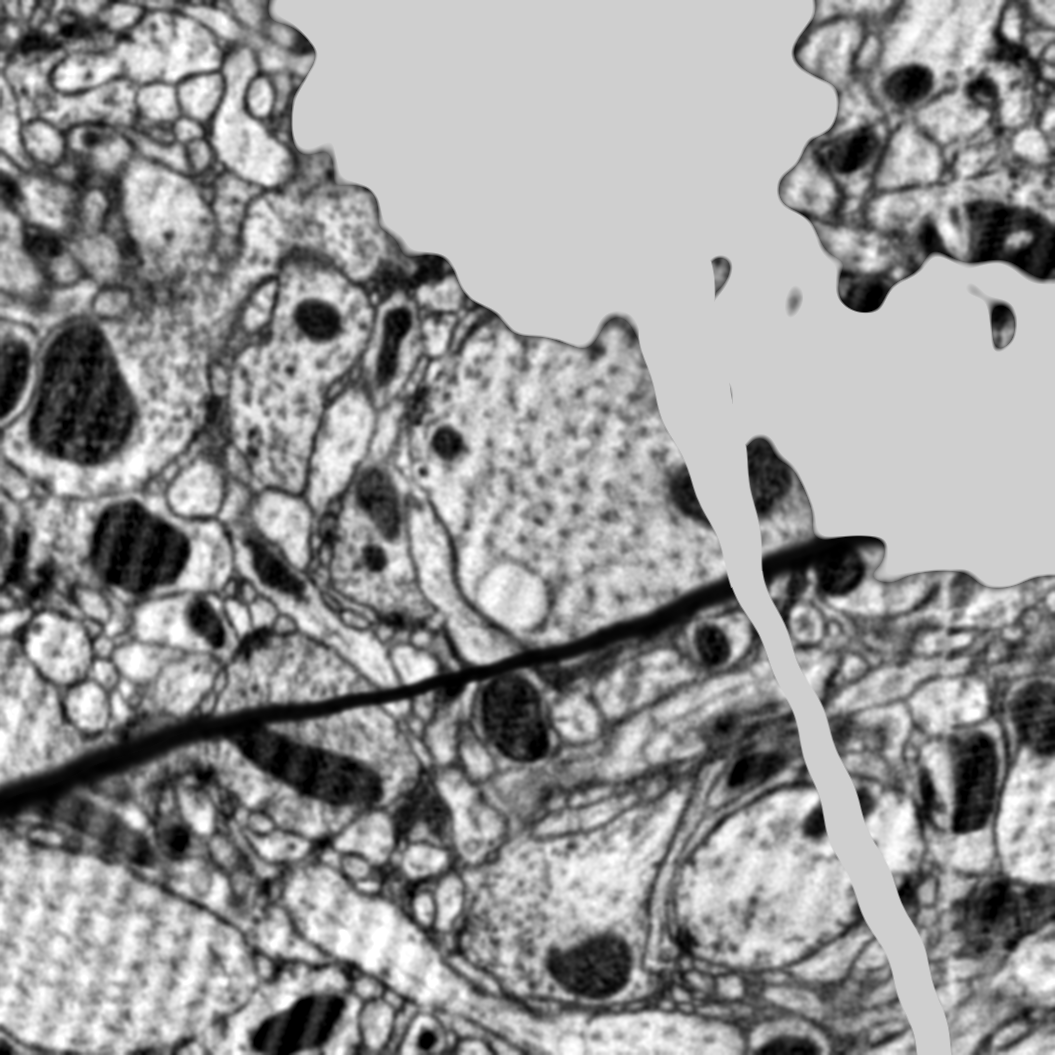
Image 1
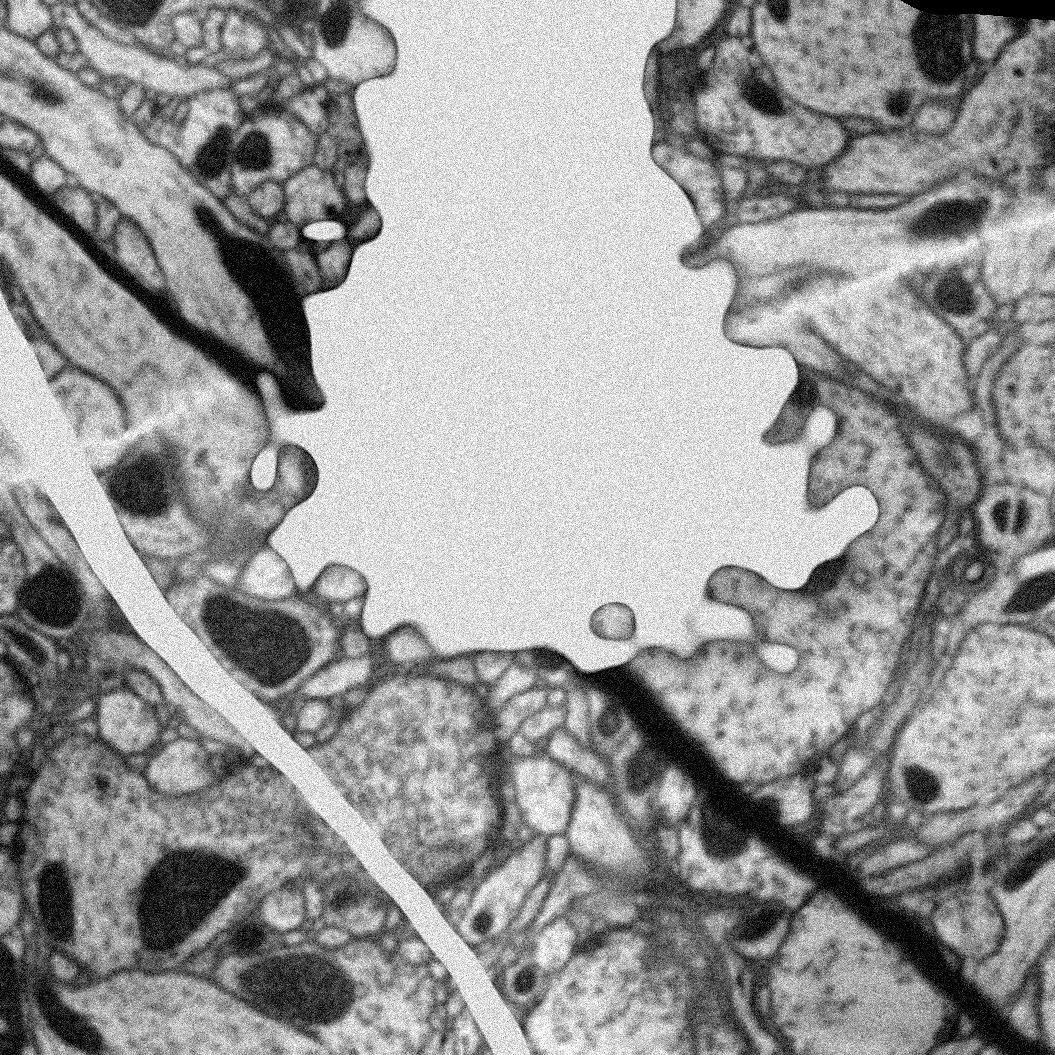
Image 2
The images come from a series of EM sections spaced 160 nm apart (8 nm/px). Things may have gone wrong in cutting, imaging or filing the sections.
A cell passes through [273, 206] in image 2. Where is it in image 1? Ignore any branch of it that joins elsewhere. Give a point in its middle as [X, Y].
[160, 103]

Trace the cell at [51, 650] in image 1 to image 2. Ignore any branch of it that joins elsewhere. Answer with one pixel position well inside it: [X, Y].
[126, 723]

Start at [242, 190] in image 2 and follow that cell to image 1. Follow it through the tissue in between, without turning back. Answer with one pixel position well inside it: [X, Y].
[167, 47]

